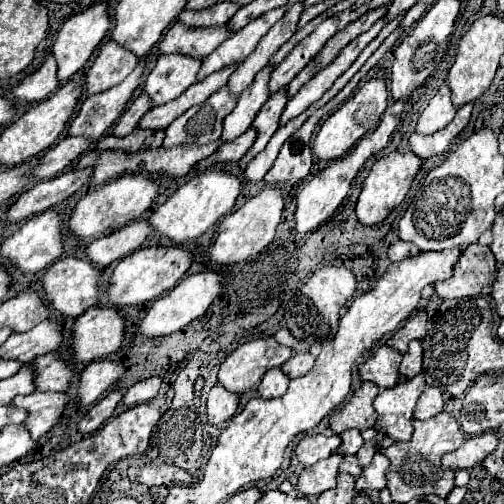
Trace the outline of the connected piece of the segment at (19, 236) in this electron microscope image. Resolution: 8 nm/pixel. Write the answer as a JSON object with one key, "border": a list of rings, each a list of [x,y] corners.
{"border":[[[45,210],[37,216],[33,216],[31,220],[27,220],[15,234],[5,238],[5,242],[1,244],[1,258],[23,274],[39,272],[43,268],[47,268],[49,264],[53,264],[61,256],[61,250],[63,250],[61,230],[63,230],[61,216],[53,210]]]}

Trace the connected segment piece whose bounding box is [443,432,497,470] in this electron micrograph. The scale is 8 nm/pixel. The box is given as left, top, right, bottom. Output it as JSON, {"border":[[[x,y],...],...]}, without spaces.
{"border":[[[493,432],[469,438],[461,448],[443,456],[443,466],[449,470],[469,470],[481,464],[497,448],[497,436]]]}

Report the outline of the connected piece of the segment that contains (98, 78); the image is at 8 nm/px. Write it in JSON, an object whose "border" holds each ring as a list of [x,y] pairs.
{"border":[[[105,42],[99,48],[99,54],[87,72],[87,96],[117,86],[133,72],[137,62],[139,58],[123,46],[117,46],[115,42]]]}

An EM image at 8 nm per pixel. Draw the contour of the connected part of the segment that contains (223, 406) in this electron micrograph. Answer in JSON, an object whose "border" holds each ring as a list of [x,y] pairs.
{"border":[[[221,384],[213,386],[207,396],[207,416],[211,424],[221,424],[233,418],[239,406],[239,396],[227,392]]]}

